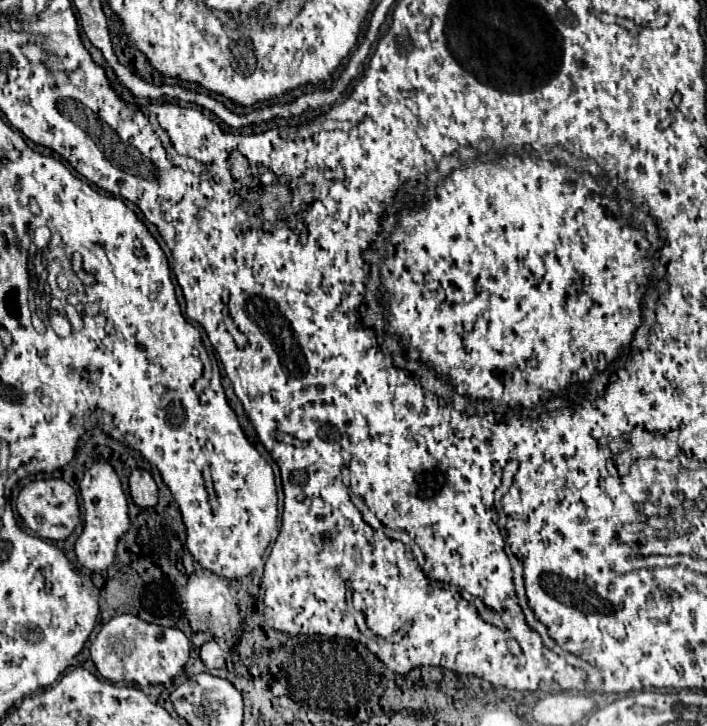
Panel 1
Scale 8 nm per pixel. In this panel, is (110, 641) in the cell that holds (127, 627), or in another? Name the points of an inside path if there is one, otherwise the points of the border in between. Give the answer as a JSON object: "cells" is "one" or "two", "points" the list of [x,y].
{"cells":"one","points":[[116,632]]}

